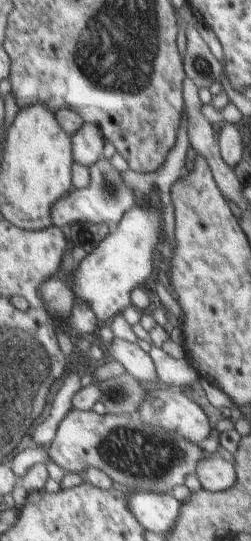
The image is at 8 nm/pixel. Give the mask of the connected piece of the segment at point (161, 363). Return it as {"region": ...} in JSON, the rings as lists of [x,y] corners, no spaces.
{"region":[[[153,345],[147,353],[153,363],[156,377],[165,385],[175,385],[186,390],[195,379],[199,379],[195,369],[188,365],[183,357],[175,359]]]}

